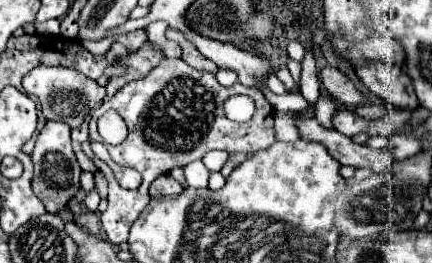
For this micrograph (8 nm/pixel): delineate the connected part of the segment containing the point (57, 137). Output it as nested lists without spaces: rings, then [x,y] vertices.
[[[46,122],[44,130],[36,140],[32,160],[34,160],[34,192],[38,192],[38,198],[46,202],[48,212],[58,212],[68,204],[68,200],[76,194],[80,186],[80,166],[70,146],[70,126],[66,126],[64,122]]]

